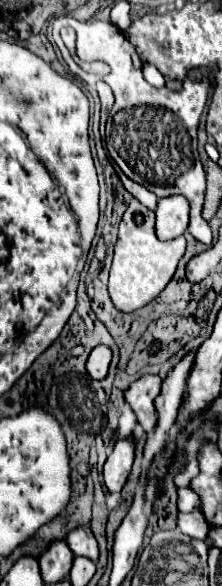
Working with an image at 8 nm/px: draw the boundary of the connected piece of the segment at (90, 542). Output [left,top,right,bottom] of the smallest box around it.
[67,526,99,564]

